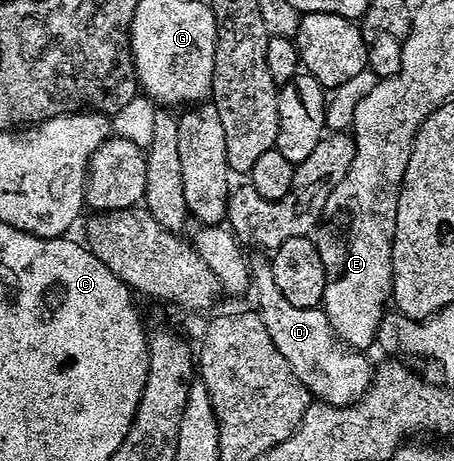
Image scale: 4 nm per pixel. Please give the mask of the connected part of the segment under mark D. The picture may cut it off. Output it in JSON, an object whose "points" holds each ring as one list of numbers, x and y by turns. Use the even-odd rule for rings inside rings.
{"points":[[263,254,255,255,259,256,251,256,249,265,250,287,255,290,255,300,259,303,257,311,261,322,265,322,265,330,269,330,269,338,273,338,273,346,277,346,285,362,293,366,293,374,301,378,316,401,324,404,345,408,352,403,351,396,363,397,371,387,373,364,363,357,366,355,362,351,337,343,333,326,322,307,293,306,293,302,289,302,289,298,277,290,270,259]]}

